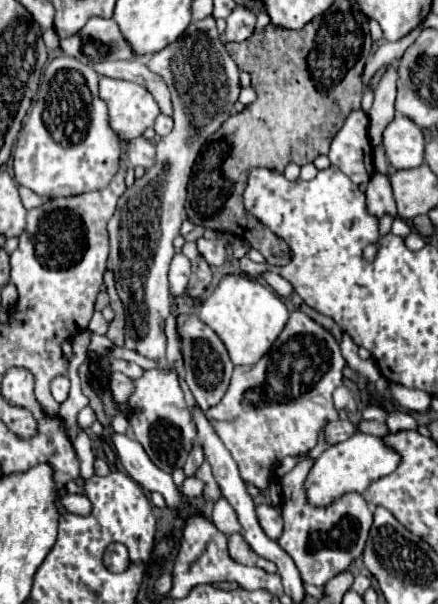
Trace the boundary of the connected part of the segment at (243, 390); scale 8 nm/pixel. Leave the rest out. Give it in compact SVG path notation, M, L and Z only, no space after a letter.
M300 310L290 314L286 328L256 366L234 368L226 396L206 412L206 418L230 450L246 484L266 490L276 460L306 454L316 446L322 426L339 418L332 395L342 386L344 368L338 340Z

